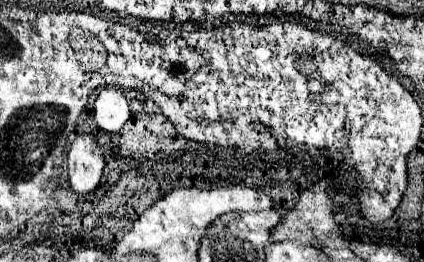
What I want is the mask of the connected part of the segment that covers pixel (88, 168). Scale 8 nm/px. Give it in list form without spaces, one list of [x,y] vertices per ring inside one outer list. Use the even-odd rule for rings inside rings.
[[[88,134],[78,136],[68,150],[68,178],[76,194],[90,194],[102,176],[104,158],[96,140]]]

